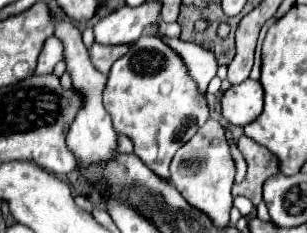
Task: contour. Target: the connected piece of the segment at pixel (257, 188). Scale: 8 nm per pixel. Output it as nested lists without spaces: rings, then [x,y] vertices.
[[[242,135],[238,139],[238,149],[242,151],[244,159],[248,163],[248,173],[246,173],[242,183],[234,183],[232,195],[233,197],[244,195],[254,205],[258,205],[262,201],[264,181],[278,173],[278,161],[274,161],[274,155],[266,147],[258,145],[256,141],[252,141],[246,135]]]

